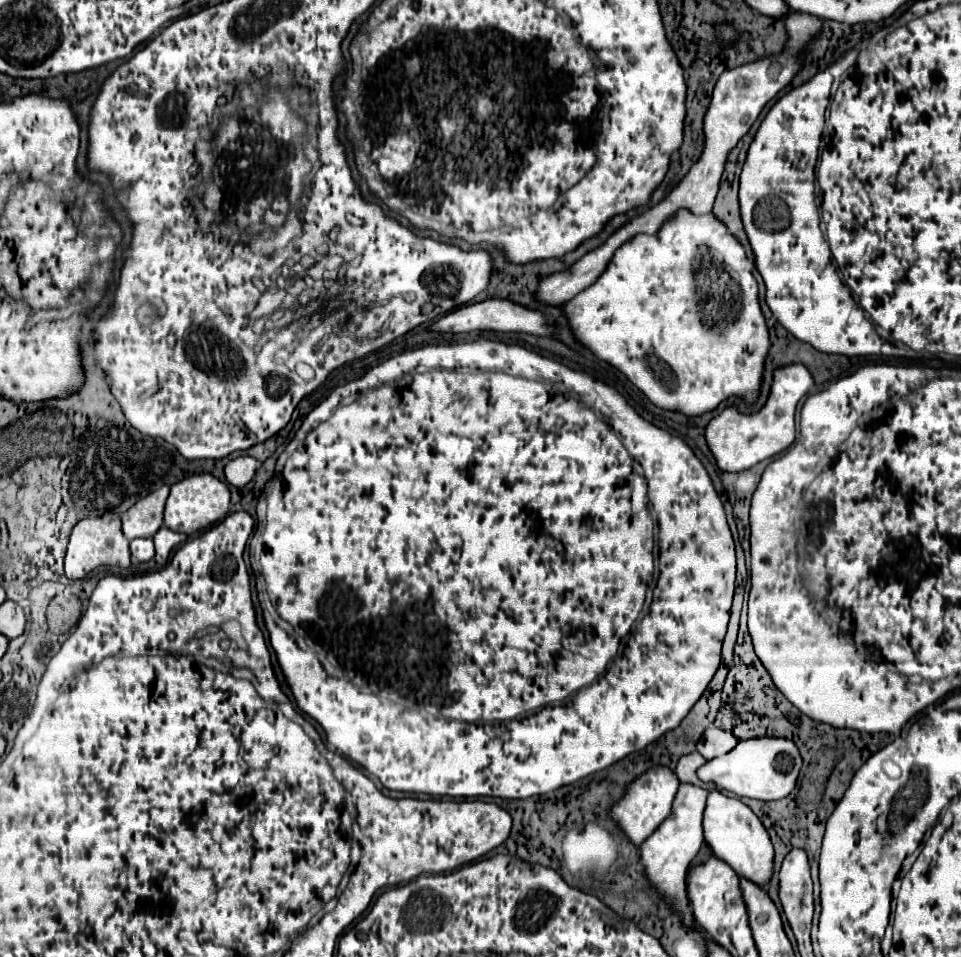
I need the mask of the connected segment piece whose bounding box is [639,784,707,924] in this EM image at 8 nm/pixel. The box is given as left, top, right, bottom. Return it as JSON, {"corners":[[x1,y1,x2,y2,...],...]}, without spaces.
{"corners":[[681,784,679,792,675,796,673,802,673,812,671,816,659,826,659,830,655,830,655,834,641,846,639,856,647,868,647,878,651,880,651,884,655,888,659,888,667,900,673,904,673,908,677,908,677,912,681,914,681,920,685,924,693,922,693,912,689,908,687,896,685,896,685,870,689,866,689,862,695,858,695,854,699,852,703,840,703,810,705,810,705,800,707,800,707,792,703,788,695,788,691,784]]}

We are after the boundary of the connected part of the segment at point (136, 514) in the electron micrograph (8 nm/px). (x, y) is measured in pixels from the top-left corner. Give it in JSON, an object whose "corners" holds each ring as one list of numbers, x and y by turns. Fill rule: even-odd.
{"corners":[[169,486,155,490,143,500,135,502,123,514,123,534,127,540,135,538,153,538,153,534,163,524,163,508,169,496]]}

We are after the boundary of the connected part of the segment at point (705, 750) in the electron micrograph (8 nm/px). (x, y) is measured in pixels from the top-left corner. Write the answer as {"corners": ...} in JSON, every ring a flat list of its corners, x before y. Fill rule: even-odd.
{"corners":[[709,726,703,734,703,738,697,744,699,754,703,754,707,760,713,760,717,756,727,754,729,750,735,748,735,744,739,742,739,738,735,738,731,732,725,732,721,728]]}

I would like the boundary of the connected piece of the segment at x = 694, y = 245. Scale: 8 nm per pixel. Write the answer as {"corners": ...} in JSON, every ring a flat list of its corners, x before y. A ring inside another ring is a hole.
{"corners":[[681,210,671,220,667,220,655,236,637,236,637,238,629,240,623,248,619,248,615,252,615,258,607,266,607,272,601,274,599,280,591,288,579,292,571,302,565,304,565,314,569,316,569,322,575,330,575,336,587,348,591,348,601,360,613,364,627,378,631,378,633,384,637,384,639,390,643,390,647,394,647,398,659,408,679,410,687,416,701,416,701,414,717,408,717,404,729,396,735,396,735,398,741,398,747,402,753,402,759,396,763,362,765,362,765,356,769,352,771,342,769,342,769,330,767,330,765,318,763,318,761,308,759,308,757,280,753,278,753,264,745,256,745,250,741,248,741,244,727,232,727,228,711,212,705,216,695,216,687,210]]}

